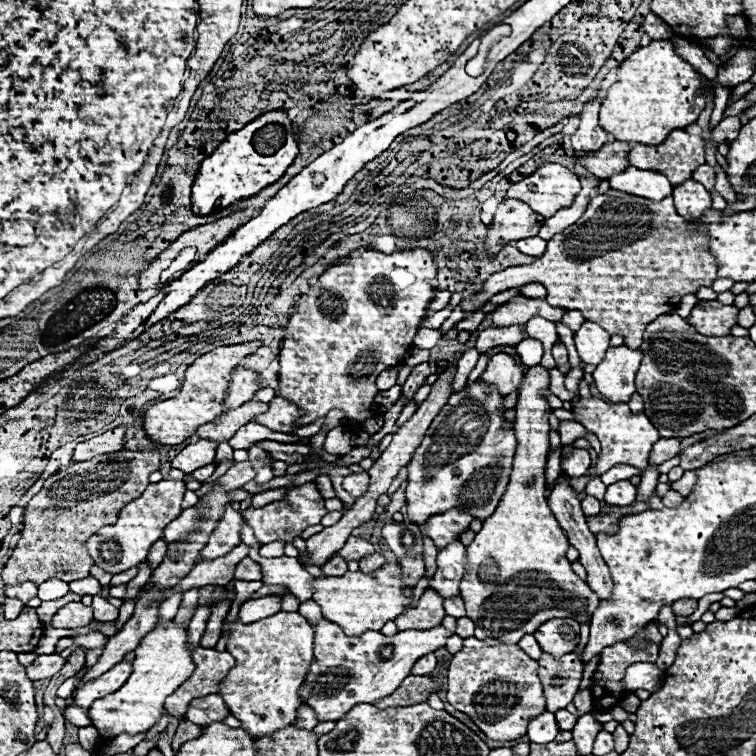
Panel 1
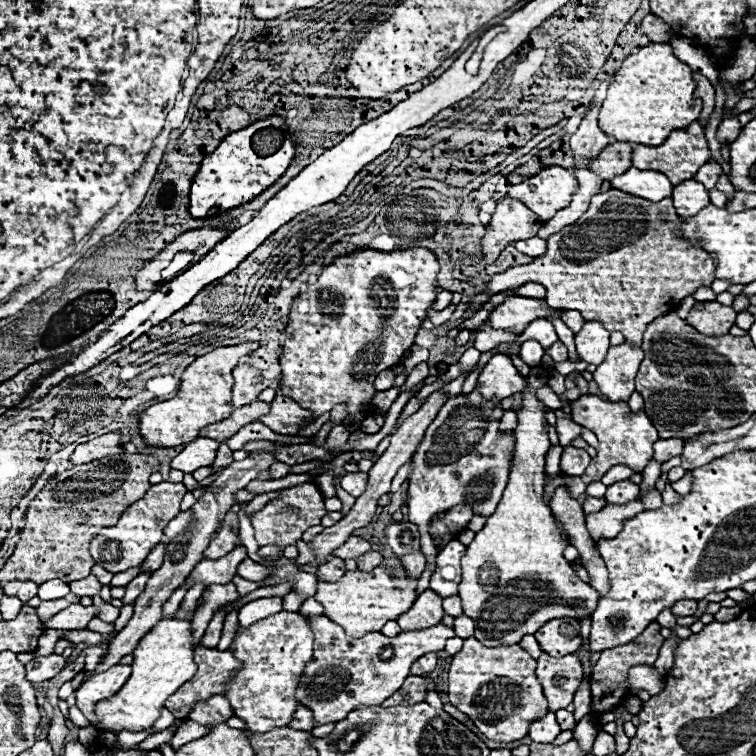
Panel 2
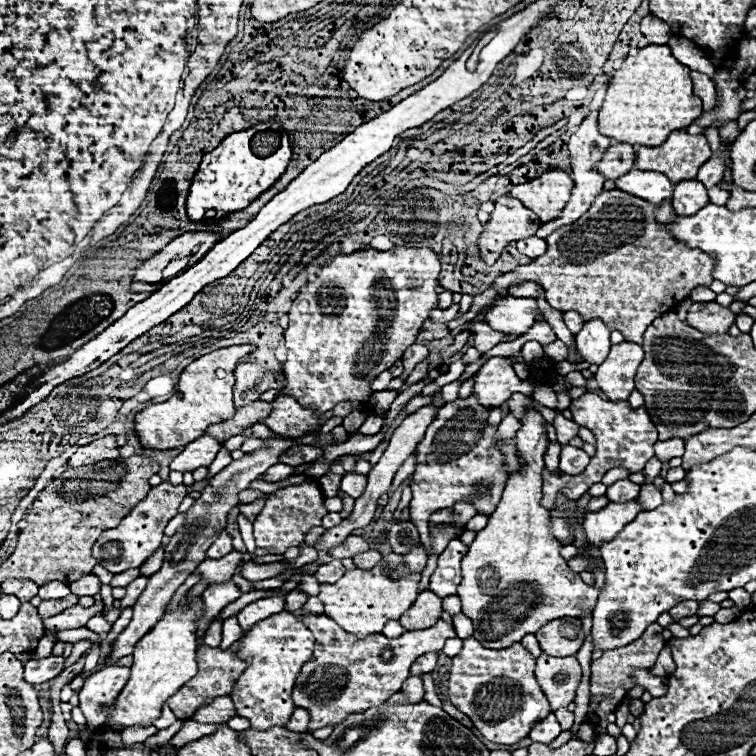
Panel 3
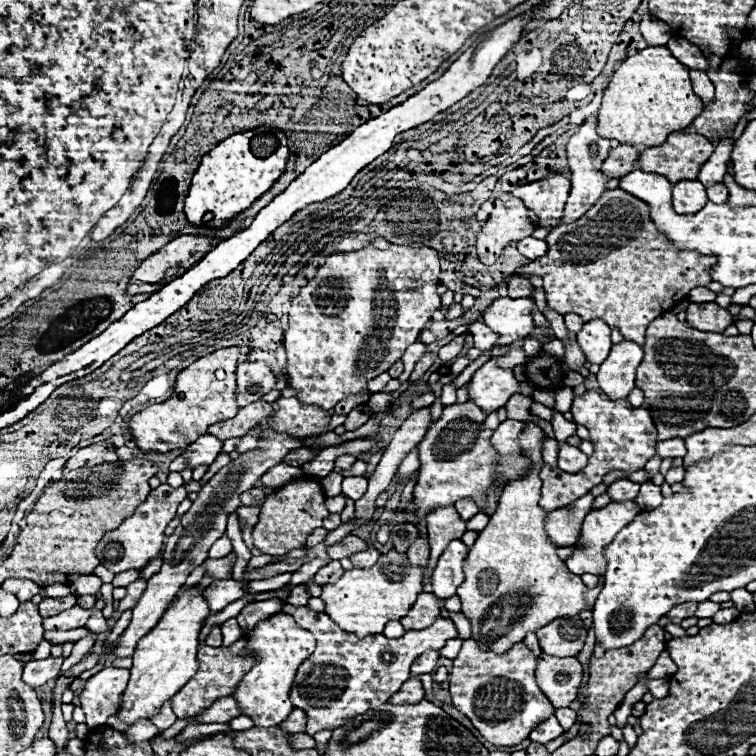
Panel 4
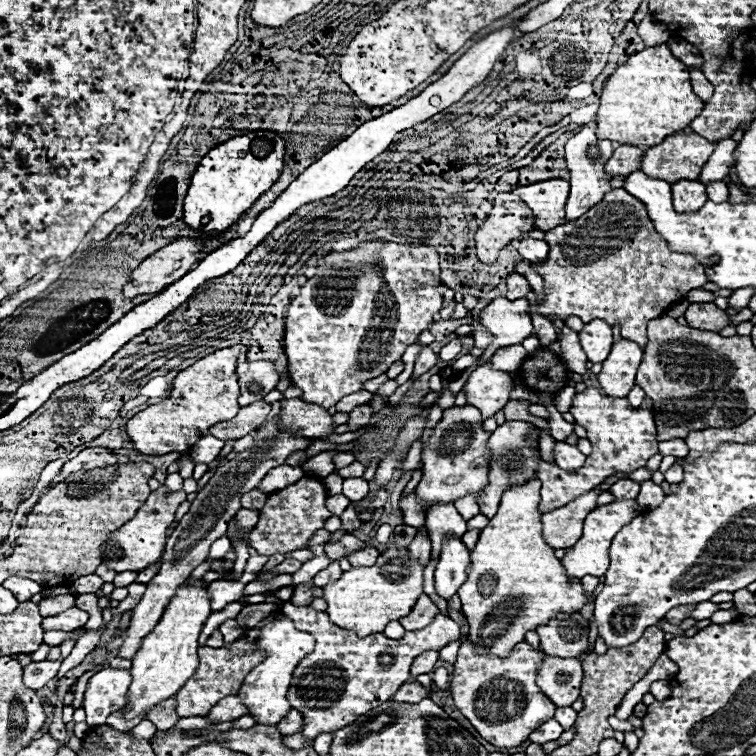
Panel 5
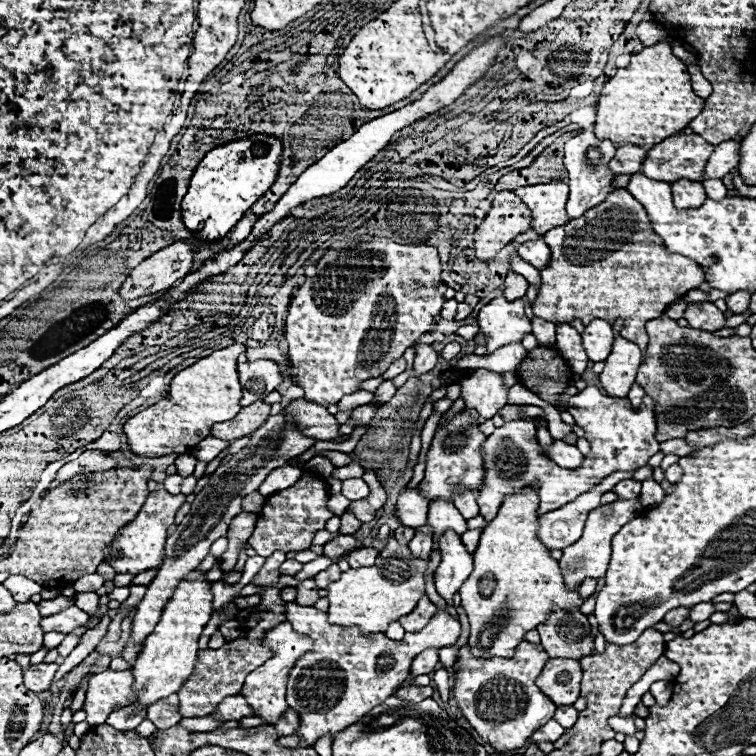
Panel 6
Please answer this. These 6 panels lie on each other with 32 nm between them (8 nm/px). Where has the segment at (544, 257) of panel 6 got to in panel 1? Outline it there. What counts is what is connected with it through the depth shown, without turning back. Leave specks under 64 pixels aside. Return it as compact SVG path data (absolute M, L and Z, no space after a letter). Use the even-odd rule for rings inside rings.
M532 236L532 238L522 238L516 242L516 248L522 252L522 254L530 254L530 256L542 256L544 250L546 250L546 240L538 238L538 236Z

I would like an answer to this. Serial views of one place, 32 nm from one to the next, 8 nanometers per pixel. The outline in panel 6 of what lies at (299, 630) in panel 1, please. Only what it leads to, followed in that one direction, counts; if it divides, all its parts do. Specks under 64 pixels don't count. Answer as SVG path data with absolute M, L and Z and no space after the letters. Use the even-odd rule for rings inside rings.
M280 622L278 626L266 630L262 642L274 652L272 658L268 658L262 666L258 666L256 670L252 670L248 676L246 676L246 682L240 690L240 696L246 698L248 706L252 706L254 710L254 716L258 716L260 720L264 720L266 724L274 724L278 722L278 718L290 708L286 706L286 678L288 678L288 672L292 670L294 662L298 662L298 658L306 652L312 650L312 638L306 638L304 634L298 634L294 632L294 628L290 626L290 622Z

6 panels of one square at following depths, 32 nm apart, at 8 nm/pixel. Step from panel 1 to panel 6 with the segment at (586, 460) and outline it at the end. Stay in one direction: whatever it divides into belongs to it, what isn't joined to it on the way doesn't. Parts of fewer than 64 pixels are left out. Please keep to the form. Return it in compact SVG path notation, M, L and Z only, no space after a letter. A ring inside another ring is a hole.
M554 440L554 444L550 446L550 460L566 470L574 470L574 468L582 466L584 454L580 454L576 446L570 446L562 440Z

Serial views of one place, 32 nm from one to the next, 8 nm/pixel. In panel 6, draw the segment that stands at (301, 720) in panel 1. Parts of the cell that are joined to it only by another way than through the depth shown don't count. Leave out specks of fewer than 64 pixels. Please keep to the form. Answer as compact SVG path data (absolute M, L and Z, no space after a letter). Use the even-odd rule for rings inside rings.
M286 710L286 714L274 724L274 728L276 728L276 732L280 736L294 734L298 730L298 726L300 726L300 718L298 718L298 712L296 710Z

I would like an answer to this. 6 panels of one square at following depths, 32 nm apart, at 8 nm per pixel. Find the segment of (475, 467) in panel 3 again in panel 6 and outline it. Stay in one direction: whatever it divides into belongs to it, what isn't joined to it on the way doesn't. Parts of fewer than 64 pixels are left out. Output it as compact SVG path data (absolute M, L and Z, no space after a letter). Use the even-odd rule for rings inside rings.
M464 408L456 412L442 428L436 430L430 448L426 452L426 470L424 480L418 486L418 492L426 496L430 502L434 500L452 500L452 496L460 494L462 490L478 492L482 488L486 470L484 470L484 458L482 458L482 442L486 442L486 434L478 430L478 412Z

